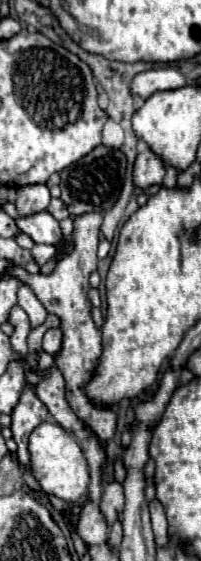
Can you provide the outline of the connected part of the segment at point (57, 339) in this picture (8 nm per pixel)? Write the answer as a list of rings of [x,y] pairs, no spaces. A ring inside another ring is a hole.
[[[49,329],[43,337],[43,351],[49,355],[55,355],[61,349],[61,331],[59,329]]]

